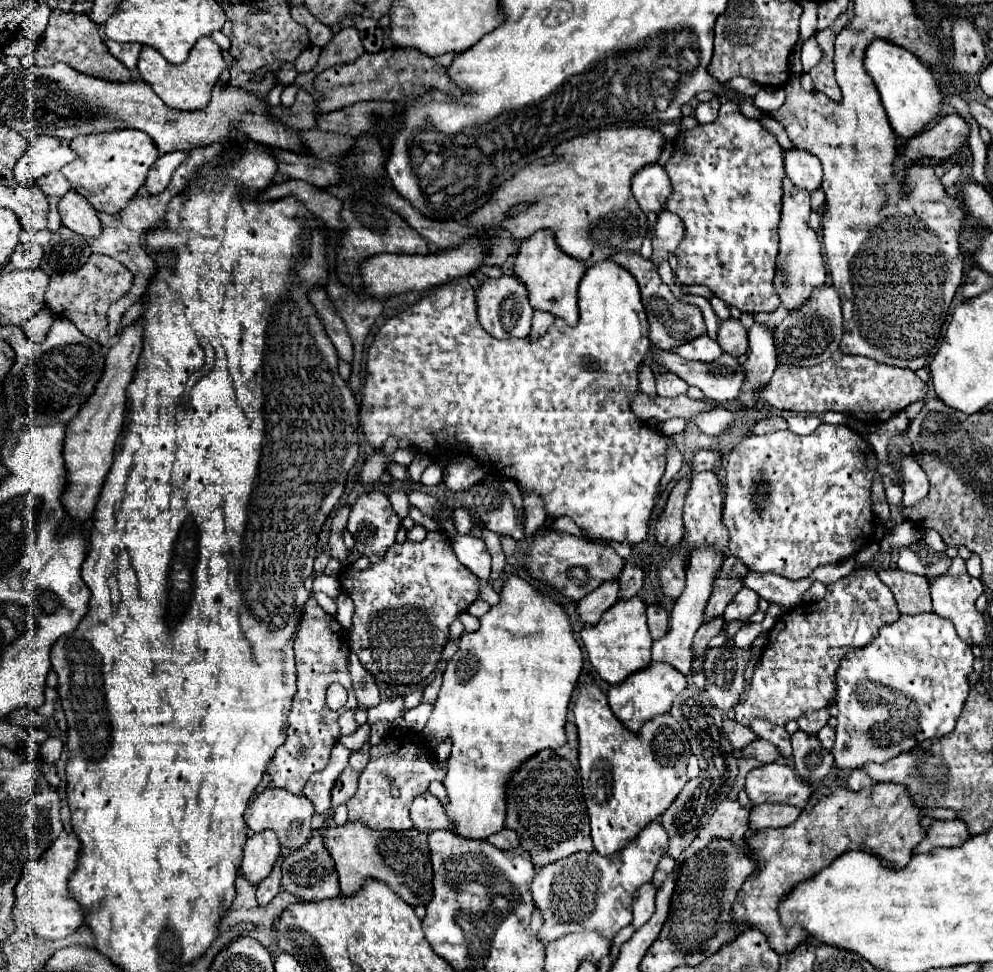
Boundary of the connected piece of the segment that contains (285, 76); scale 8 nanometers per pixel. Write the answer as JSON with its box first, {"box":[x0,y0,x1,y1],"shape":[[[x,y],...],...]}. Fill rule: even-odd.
{"box":[276,64,296,86],"shape":[[[284,64],[278,72],[276,72],[276,78],[278,78],[278,82],[280,84],[284,84],[284,86],[288,86],[288,84],[292,84],[294,80],[296,80],[296,68],[294,68],[294,64]]]}

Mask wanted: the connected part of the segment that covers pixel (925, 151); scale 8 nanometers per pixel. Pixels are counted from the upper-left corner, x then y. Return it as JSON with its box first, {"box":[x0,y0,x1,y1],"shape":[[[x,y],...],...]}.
{"box":[896,114,970,176],"shape":[[[948,114],[932,128],[912,136],[906,144],[904,154],[896,162],[896,176],[904,176],[906,164],[914,164],[920,156],[948,158],[962,150],[970,136],[970,124],[960,114]]]}

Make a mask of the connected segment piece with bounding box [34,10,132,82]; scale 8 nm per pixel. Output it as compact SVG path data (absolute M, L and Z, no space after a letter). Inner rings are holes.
M52 10L44 38L34 50L34 58L36 58L36 64L40 64L40 66L64 62L64 64L72 66L74 70L78 70L82 74L88 74L88 76L94 76L94 78L100 78L100 80L132 82L130 70L108 52L104 40L98 34L98 24L94 24L86 14Z

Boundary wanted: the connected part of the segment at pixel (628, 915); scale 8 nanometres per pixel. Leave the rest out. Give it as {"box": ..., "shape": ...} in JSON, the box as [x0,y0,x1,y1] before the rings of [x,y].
{"box":[532,820,668,944],"shape":[[[658,820],[650,822],[640,834],[618,850],[618,854],[602,856],[594,852],[578,852],[548,866],[542,866],[534,874],[532,898],[542,912],[544,924],[538,930],[538,940],[550,944],[566,934],[596,930],[606,940],[612,940],[618,930],[632,920],[632,896],[634,892],[652,880],[652,874],[666,852],[668,836]]]}

